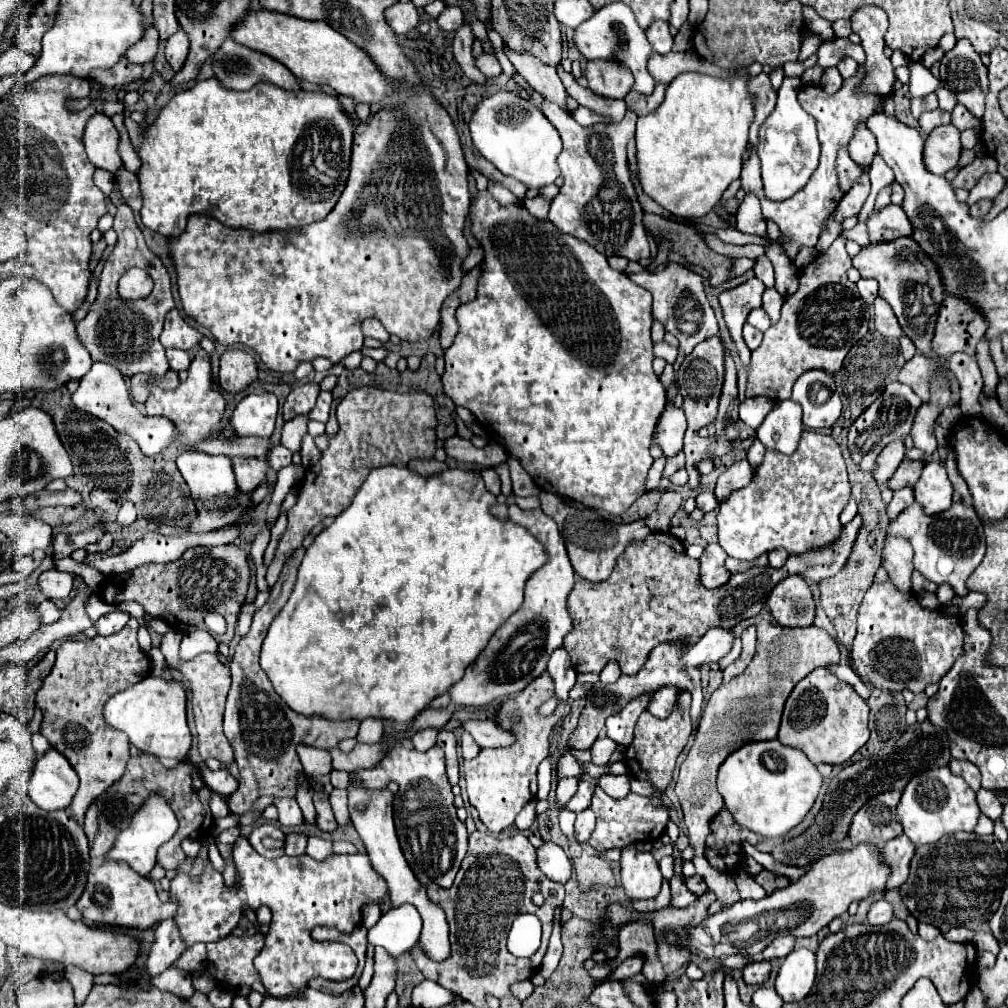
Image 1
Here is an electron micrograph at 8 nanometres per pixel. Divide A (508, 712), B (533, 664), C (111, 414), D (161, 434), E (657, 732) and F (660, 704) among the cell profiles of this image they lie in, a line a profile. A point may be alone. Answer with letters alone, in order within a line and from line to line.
A
B
C D
E
F

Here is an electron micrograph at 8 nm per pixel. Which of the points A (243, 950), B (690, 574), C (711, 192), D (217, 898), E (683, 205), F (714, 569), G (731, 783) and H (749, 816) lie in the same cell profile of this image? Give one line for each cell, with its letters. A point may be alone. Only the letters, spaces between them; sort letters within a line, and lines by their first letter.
A
B
C E
D
F
G H

